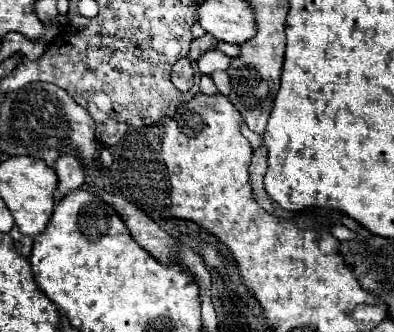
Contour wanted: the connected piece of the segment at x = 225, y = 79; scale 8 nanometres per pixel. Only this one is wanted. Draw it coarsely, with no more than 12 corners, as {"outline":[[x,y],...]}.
{"outline":[[226,71],[212,73],[222,95],[230,93],[230,77]]}

